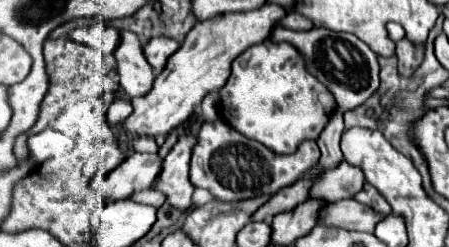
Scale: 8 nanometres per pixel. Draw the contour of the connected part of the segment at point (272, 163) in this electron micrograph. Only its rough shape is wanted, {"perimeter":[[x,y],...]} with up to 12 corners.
{"perimeter":[[203,123],[191,183],[221,201],[275,195],[319,163],[315,141],[271,153]]}

